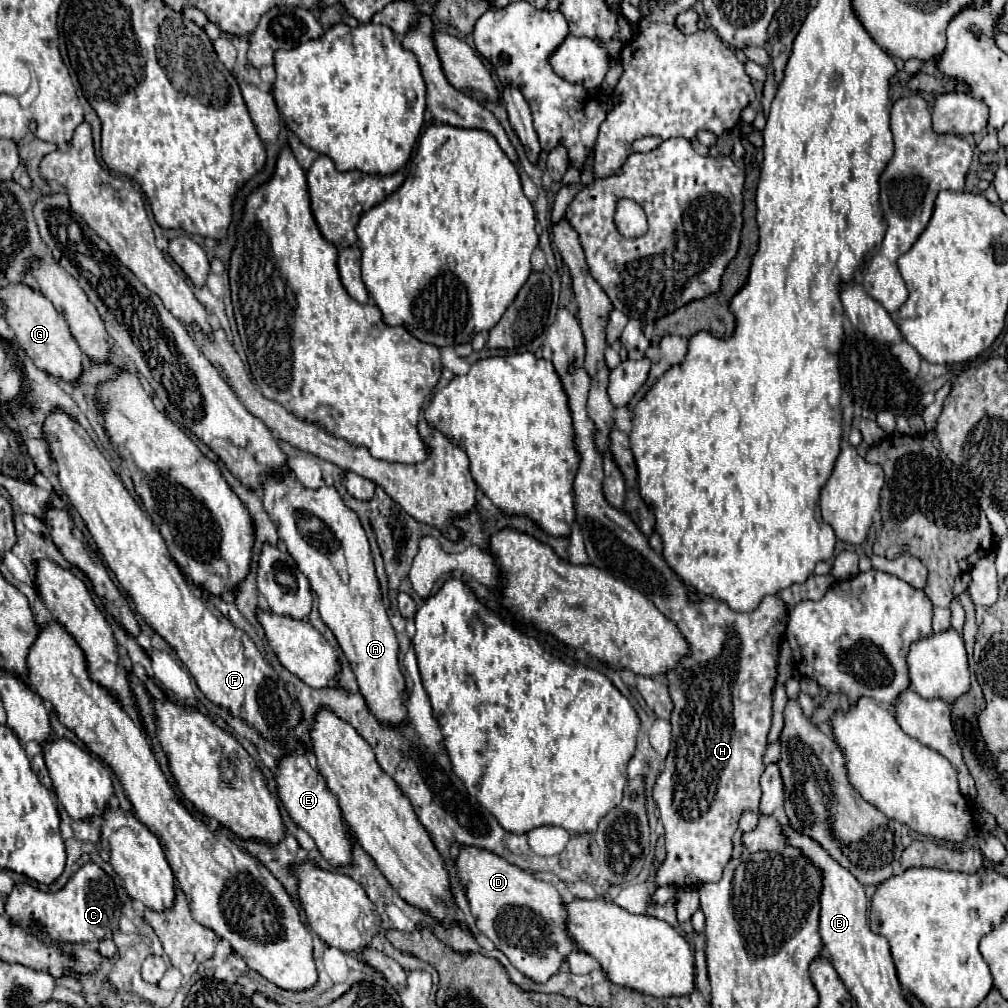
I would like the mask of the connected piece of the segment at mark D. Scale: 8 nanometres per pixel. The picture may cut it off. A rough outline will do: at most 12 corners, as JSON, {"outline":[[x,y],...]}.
{"outline":[[473,845],[479,931],[533,981],[573,949],[557,889]]}

